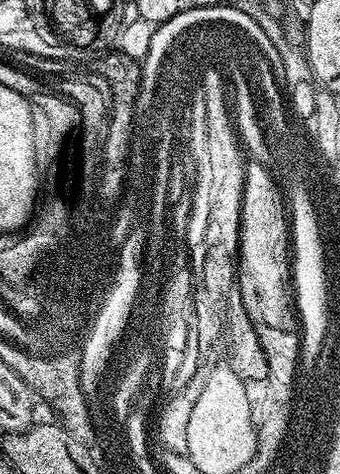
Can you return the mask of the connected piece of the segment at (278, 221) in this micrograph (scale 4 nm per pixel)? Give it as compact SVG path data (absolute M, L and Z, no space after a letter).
M249 162L244 168L244 196L240 206L240 250L238 252L238 278L242 305L258 341L272 351L293 354L300 350L300 316L296 310L296 292L293 291L293 275L290 266L290 219L286 214L286 203L282 198L281 188L276 188L277 180L262 165Z

